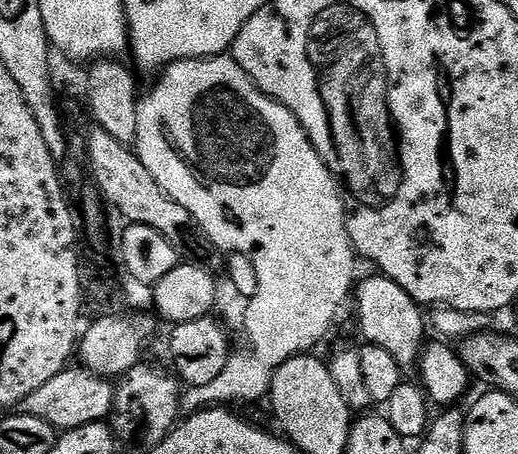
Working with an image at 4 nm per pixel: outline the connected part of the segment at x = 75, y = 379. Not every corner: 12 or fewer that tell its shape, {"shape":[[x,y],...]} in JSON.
{"shape":[[70,365],[20,407],[55,429],[103,422],[114,383]]}

